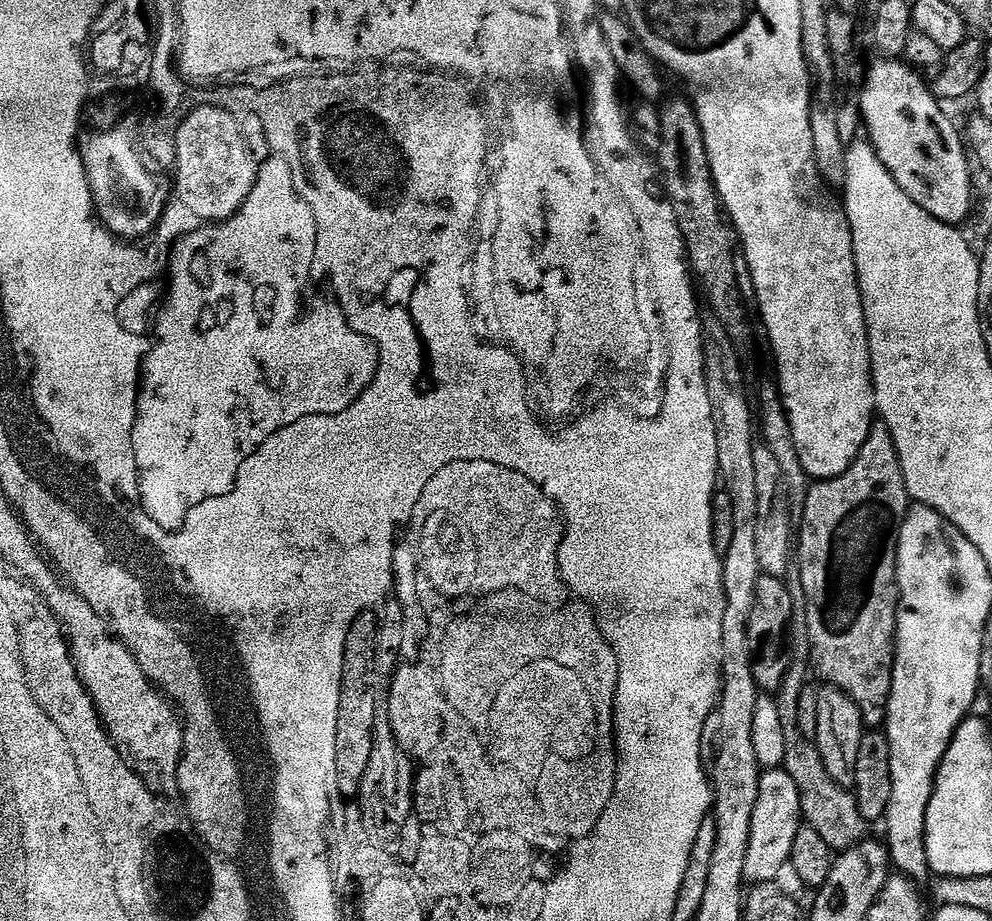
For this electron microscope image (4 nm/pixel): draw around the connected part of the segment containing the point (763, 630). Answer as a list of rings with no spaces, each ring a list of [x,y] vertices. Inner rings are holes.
[[[761,575],[754,610],[748,623],[752,647],[752,673],[756,687],[764,694],[779,693],[790,663],[790,629],[792,627],[792,595],[779,576]]]

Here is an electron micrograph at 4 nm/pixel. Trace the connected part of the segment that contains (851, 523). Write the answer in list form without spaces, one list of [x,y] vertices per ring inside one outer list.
[[[873,423],[870,434],[858,454],[858,458],[842,474],[833,480],[817,480],[808,489],[808,497],[804,499],[802,511],[804,521],[798,524],[798,564],[800,569],[798,575],[802,582],[804,601],[806,602],[806,618],[808,619],[808,643],[812,645],[811,663],[814,665],[814,672],[824,679],[825,685],[840,688],[852,699],[858,707],[869,729],[876,730],[885,723],[888,715],[888,703],[892,693],[892,671],[896,661],[896,609],[900,607],[900,587],[896,577],[896,551],[898,550],[898,538],[900,527],[906,518],[910,507],[910,497],[906,490],[906,478],[902,474],[902,466],[898,458],[898,450],[894,446],[894,438],[884,423]]]

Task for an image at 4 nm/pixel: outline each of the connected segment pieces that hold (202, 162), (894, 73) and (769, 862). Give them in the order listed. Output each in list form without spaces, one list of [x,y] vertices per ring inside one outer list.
[[[180,140],[178,142],[178,186],[175,195],[179,203],[189,208],[195,219],[230,218],[246,202],[248,189],[256,185],[258,165],[246,154],[248,147],[241,140]]]
[[[876,58],[872,68],[870,64],[867,69],[859,93],[862,124],[882,166],[894,174],[894,182],[898,182],[898,186],[902,186],[926,214],[944,224],[960,226],[972,212],[970,156],[961,129],[959,132],[951,118],[936,109],[938,101],[929,85],[920,81],[920,76],[921,73],[909,67],[903,59]]]
[[[783,767],[761,771],[758,802],[754,808],[750,846],[746,852],[744,867],[744,879],[749,885],[759,886],[779,881],[784,868],[786,872],[789,867],[794,840],[803,820],[802,798],[798,786],[794,786],[794,778],[790,778]]]

